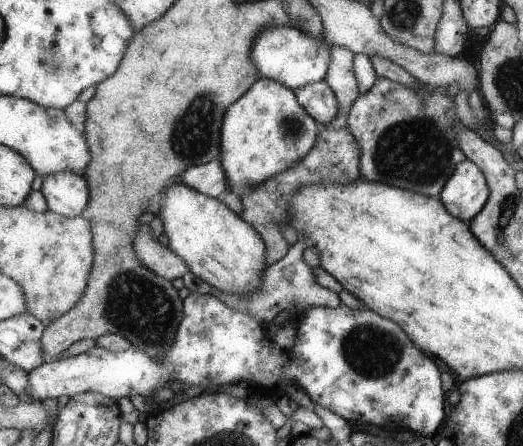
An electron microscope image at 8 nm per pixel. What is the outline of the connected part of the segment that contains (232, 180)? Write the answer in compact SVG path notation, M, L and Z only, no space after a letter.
M259 77L227 108L220 126L219 158L221 158L222 174L227 182L227 192L231 191L241 198L273 175L293 167L316 144L320 127L320 124L316 123L297 102L292 89L274 80Z

